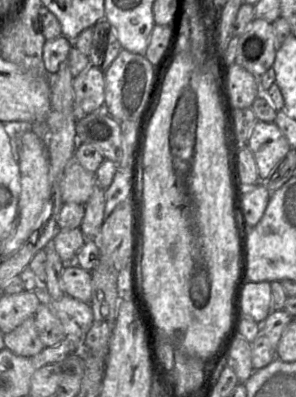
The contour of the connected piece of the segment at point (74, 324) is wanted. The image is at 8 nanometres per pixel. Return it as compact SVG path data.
M64 295L58 300L49 300L50 307L61 321L66 335L83 339L93 323L93 312L88 302Z

